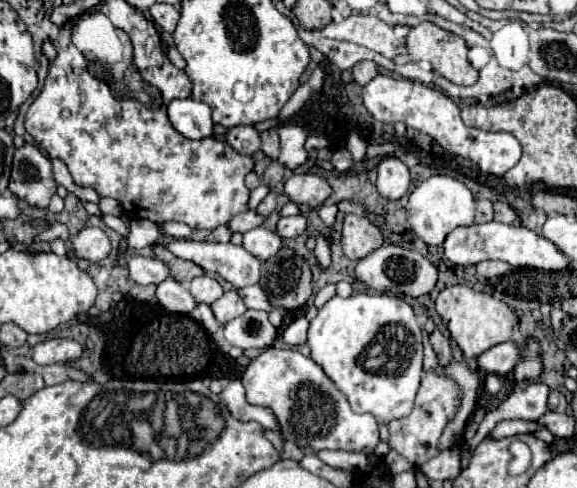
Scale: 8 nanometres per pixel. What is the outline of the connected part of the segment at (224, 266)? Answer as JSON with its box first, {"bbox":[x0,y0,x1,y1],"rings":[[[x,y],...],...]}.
{"bbox":[163,239,261,289],"rings":[[[173,239],[169,243],[163,243],[165,249],[169,249],[175,257],[179,259],[189,259],[193,263],[197,263],[199,267],[203,267],[207,273],[215,273],[221,279],[229,281],[233,287],[241,289],[247,285],[255,285],[259,283],[259,269],[261,269],[261,261],[257,257],[253,257],[251,253],[247,253],[241,245],[233,245],[233,243],[195,243],[195,241],[185,241],[185,239]]]}

